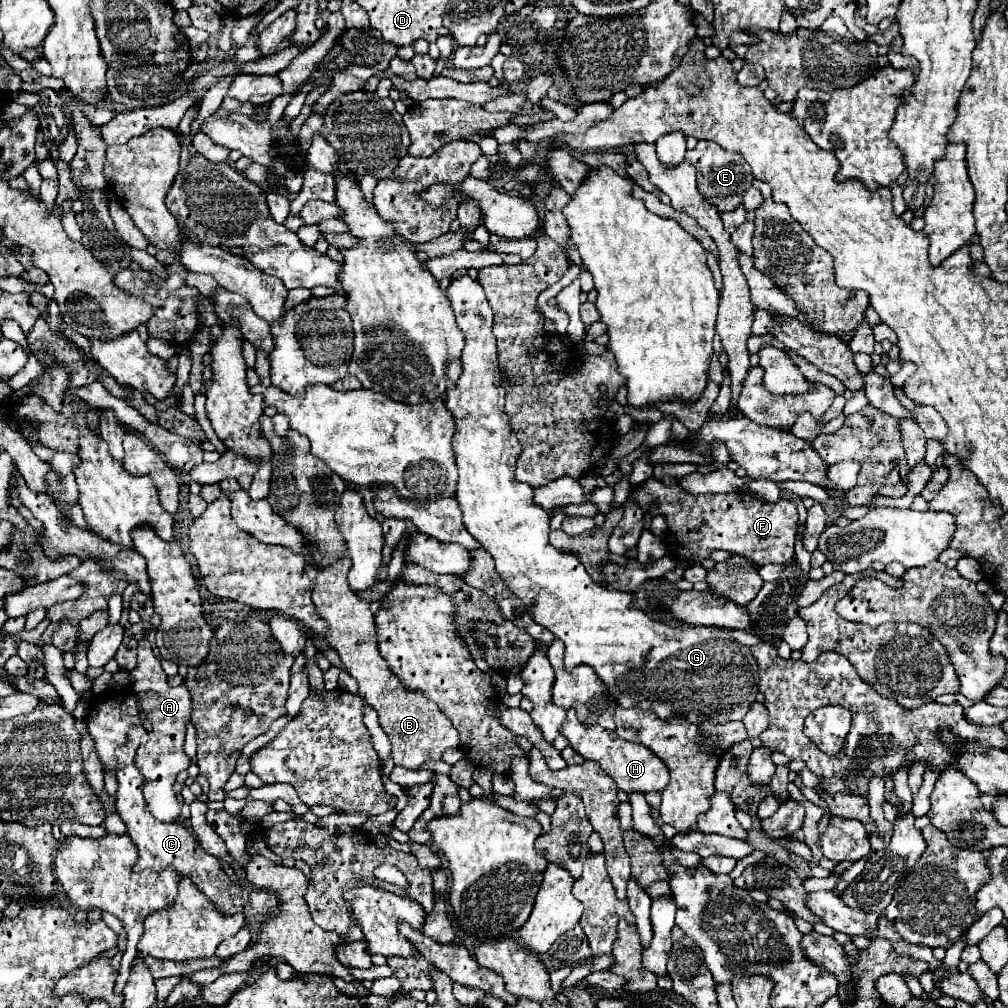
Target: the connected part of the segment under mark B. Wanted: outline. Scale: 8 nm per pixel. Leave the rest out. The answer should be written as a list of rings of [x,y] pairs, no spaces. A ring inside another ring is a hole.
[[[342,557],[340,561],[336,561],[334,565],[328,565],[324,569],[320,569],[316,581],[314,581],[314,589],[312,589],[312,601],[320,613],[320,617],[324,617],[328,621],[328,629],[326,629],[326,641],[330,643],[332,649],[338,651],[342,663],[346,665],[348,673],[358,681],[360,685],[360,695],[366,699],[366,703],[370,703],[380,717],[380,725],[382,729],[388,733],[390,743],[392,743],[392,757],[396,765],[402,767],[420,767],[424,761],[428,759],[440,759],[442,751],[448,747],[458,747],[460,745],[460,737],[458,731],[454,729],[452,721],[438,709],[438,705],[434,701],[430,701],[424,693],[414,693],[410,689],[406,689],[402,685],[402,681],[390,671],[388,663],[382,659],[382,655],[378,653],[378,645],[376,645],[376,633],[374,633],[374,613],[370,609],[370,603],[362,601],[348,585],[348,575],[350,571],[350,559]]]

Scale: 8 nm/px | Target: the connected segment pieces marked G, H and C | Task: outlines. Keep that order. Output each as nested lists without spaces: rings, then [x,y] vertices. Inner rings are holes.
[[[468,275],[452,279],[448,287],[448,299],[456,313],[458,327],[466,335],[466,345],[460,357],[462,373],[456,383],[448,381],[446,385],[446,407],[454,415],[452,449],[456,453],[456,463],[460,471],[456,501],[460,505],[466,529],[494,557],[500,577],[506,581],[506,585],[510,585],[514,595],[528,605],[528,609],[532,611],[532,619],[550,629],[558,639],[562,639],[566,647],[564,667],[568,671],[578,665],[592,665],[598,677],[608,685],[608,691],[616,699],[616,703],[620,703],[622,707],[656,711],[662,719],[678,713],[692,723],[706,723],[708,719],[716,721],[716,717],[732,717],[742,721],[746,715],[746,705],[756,699],[754,695],[758,691],[758,665],[750,653],[750,647],[734,641],[724,629],[694,625],[686,625],[686,629],[670,629],[668,625],[646,617],[646,613],[642,611],[628,609],[628,593],[600,587],[586,573],[584,565],[576,555],[564,555],[548,543],[550,515],[532,503],[530,485],[518,483],[514,477],[514,467],[522,445],[504,409],[506,391],[500,385],[498,349],[496,337],[492,335],[494,311],[488,305],[482,285]],[[514,573],[524,573],[524,581],[518,581]]]
[[[568,709],[568,717],[560,729],[560,735],[564,735],[570,741],[570,747],[580,753],[588,761],[600,763],[600,767],[616,781],[616,785],[626,793],[648,793],[648,791],[662,791],[664,785],[668,785],[668,767],[660,757],[656,757],[648,747],[630,743],[622,737],[618,737],[614,731],[606,731],[600,725],[584,725],[578,721],[574,709]]]
[[[130,725],[128,729],[128,741],[124,745],[120,745],[116,749],[116,779],[118,779],[118,791],[116,791],[116,811],[122,817],[122,821],[126,823],[128,835],[132,837],[136,849],[138,849],[138,861],[134,865],[136,871],[140,869],[166,869],[166,867],[174,867],[180,875],[188,875],[192,879],[192,883],[206,895],[212,897],[212,901],[216,903],[218,911],[226,913],[226,915],[234,915],[234,913],[244,913],[246,915],[246,923],[252,921],[260,921],[262,913],[270,913],[274,909],[278,909],[278,899],[274,893],[270,891],[262,891],[262,889],[254,889],[246,883],[234,883],[222,863],[212,857],[210,853],[206,853],[200,843],[196,841],[196,837],[192,835],[192,831],[180,823],[180,821],[172,821],[172,823],[162,823],[156,821],[152,817],[152,813],[148,811],[148,805],[142,797],[142,783],[144,777],[138,771],[138,767],[134,765],[134,755],[136,749],[148,741],[148,733],[142,725]]]

